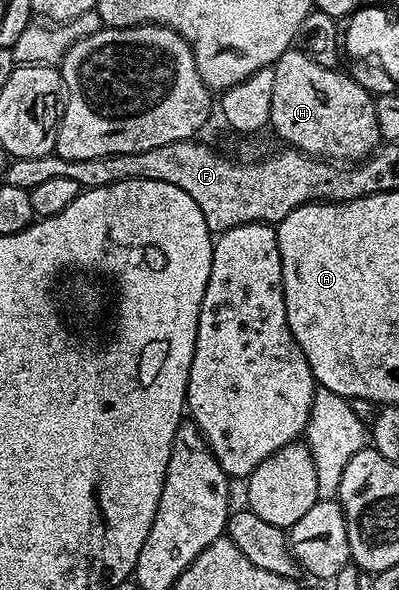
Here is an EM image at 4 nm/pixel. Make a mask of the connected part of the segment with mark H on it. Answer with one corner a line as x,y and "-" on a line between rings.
298,49
286,51
275,64
273,64
275,72
273,73
273,109
271,110
270,130
275,130
281,138
284,139
288,148
296,151
303,151
307,155
313,155
320,159
330,159
332,161
362,161
368,155
372,155
380,146
381,136
379,126
377,125
377,113
375,112
375,99
370,95
361,84
355,79
350,79
347,75
342,75
342,70
334,67
326,67
325,65
317,65
317,61
313,61
305,52

